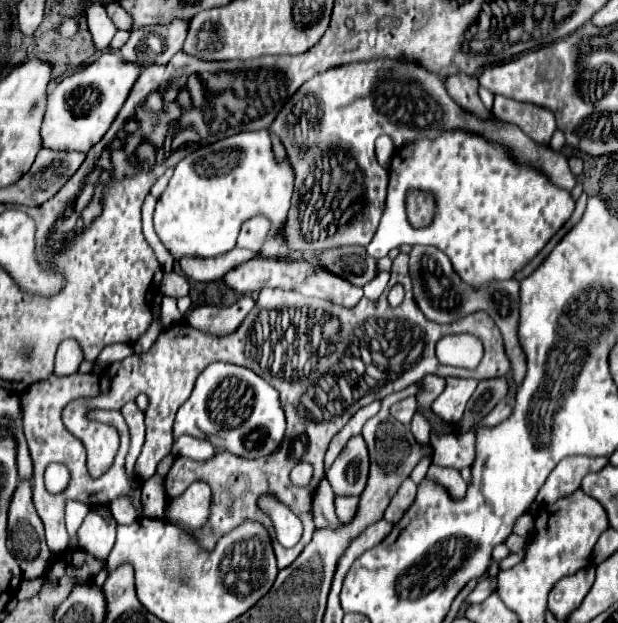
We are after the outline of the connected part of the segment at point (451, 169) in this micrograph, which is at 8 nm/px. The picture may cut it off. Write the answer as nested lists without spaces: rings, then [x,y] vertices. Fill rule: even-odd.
[[[449,130],[447,134],[439,134],[439,138],[433,140],[415,140],[397,148],[395,156],[389,166],[385,212],[371,244],[367,246],[367,254],[373,258],[383,258],[387,256],[387,250],[399,248],[401,244],[431,244],[449,256],[453,270],[475,290],[489,284],[491,280],[511,280],[515,272],[519,272],[567,222],[575,208],[575,200],[569,190],[551,186],[551,182],[547,182],[547,178],[543,178],[543,174],[537,170],[531,170],[529,164],[517,162],[505,144],[487,140],[475,132]],[[409,190],[427,190],[435,198],[435,216],[429,226],[411,226],[405,210]]]

